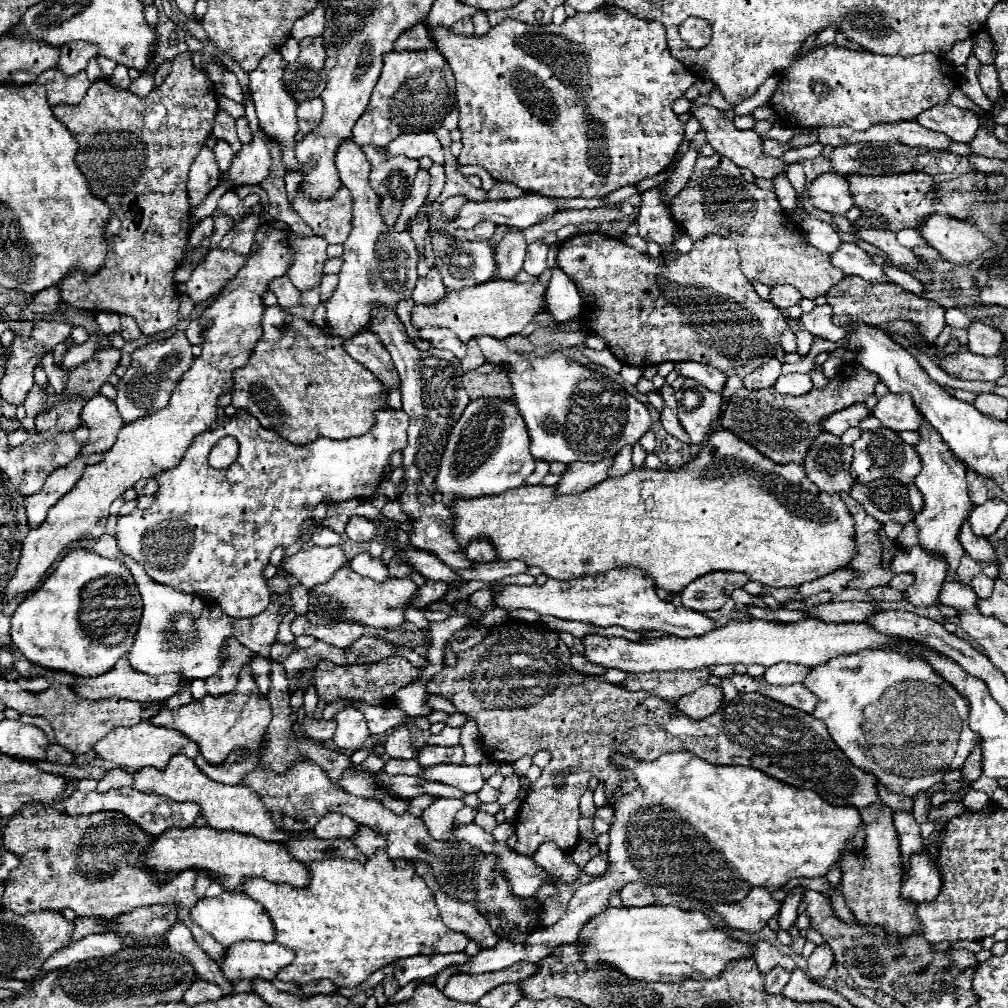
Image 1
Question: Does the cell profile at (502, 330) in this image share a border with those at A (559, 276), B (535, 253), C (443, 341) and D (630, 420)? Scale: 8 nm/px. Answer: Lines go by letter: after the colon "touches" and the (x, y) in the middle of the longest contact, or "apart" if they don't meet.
A: touches (545, 291)
B: touches (541, 272)
C: touches (446, 328)
D: touches (487, 334)

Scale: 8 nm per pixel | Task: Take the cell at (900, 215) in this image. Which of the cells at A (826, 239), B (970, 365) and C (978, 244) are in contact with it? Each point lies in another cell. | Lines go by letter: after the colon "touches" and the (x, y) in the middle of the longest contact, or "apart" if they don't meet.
A: apart
B: apart
C: touches (925, 220)

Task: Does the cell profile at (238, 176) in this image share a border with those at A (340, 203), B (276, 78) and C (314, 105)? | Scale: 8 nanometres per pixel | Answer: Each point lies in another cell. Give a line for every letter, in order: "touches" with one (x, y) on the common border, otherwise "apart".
A: apart
B: touches (266, 134)
C: apart

